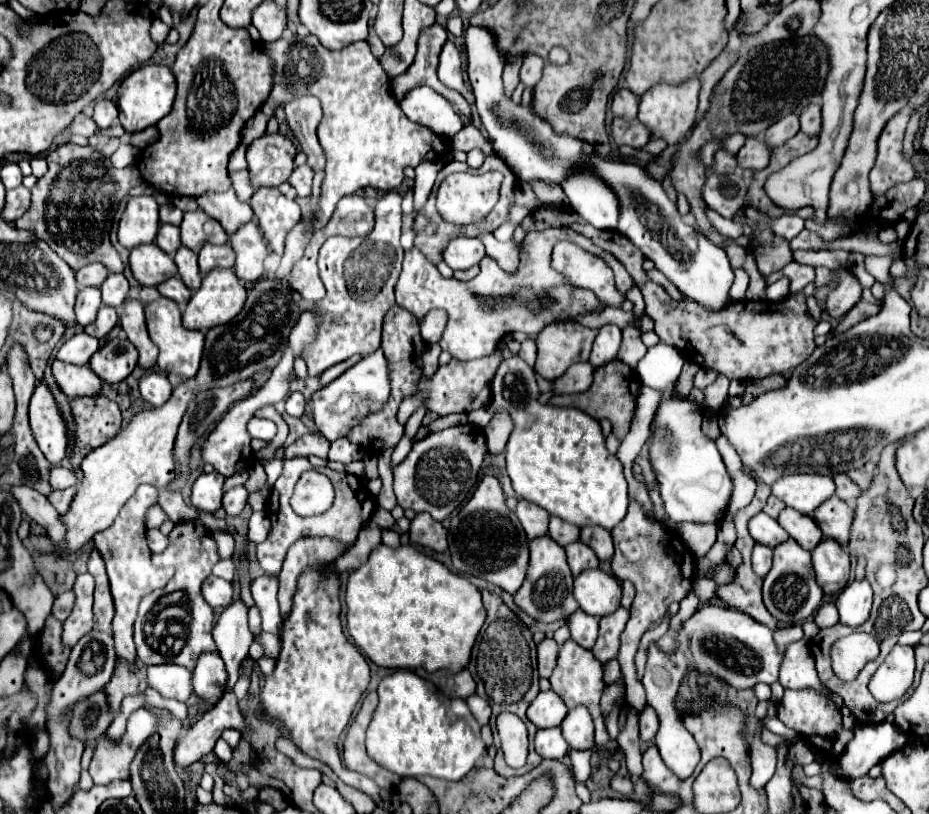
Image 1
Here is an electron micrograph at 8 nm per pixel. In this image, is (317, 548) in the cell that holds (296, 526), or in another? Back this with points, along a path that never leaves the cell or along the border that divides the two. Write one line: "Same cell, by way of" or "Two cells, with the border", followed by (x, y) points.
Two cells, with the border (277, 579), (282, 571), (287, 550), (298, 539), (329, 538), (329, 540), (334, 540), (341, 544), (344, 551)

